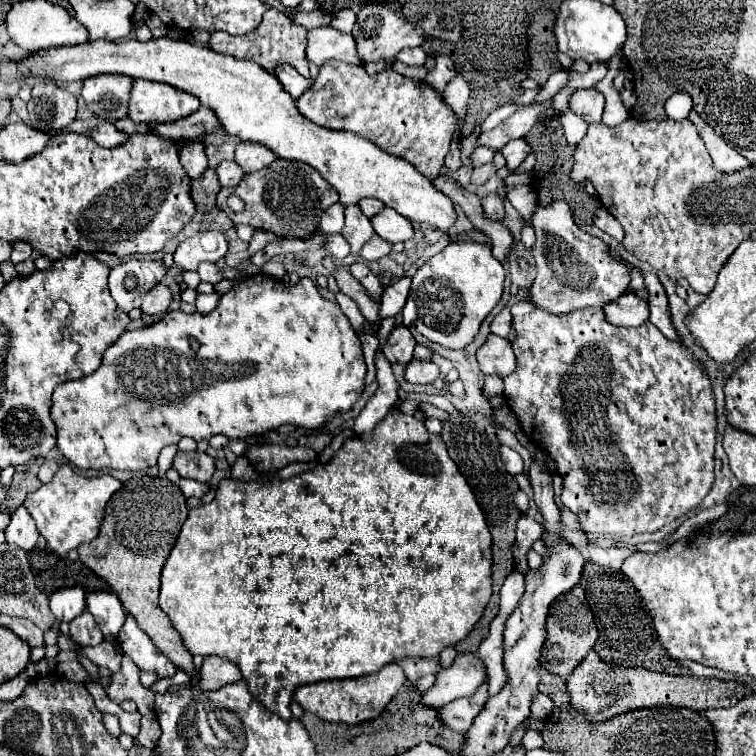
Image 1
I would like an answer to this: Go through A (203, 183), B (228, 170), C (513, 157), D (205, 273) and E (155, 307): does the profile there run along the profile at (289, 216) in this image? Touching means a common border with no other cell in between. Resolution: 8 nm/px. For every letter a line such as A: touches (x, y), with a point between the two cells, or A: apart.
A: touches (216, 198)
B: touches (234, 186)
C: apart
D: apart
E: apart

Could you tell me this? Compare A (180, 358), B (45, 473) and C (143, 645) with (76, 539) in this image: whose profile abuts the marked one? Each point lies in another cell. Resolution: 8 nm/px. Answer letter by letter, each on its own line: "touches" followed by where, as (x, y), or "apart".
A: touches (72, 465)
B: touches (53, 476)
C: apart

